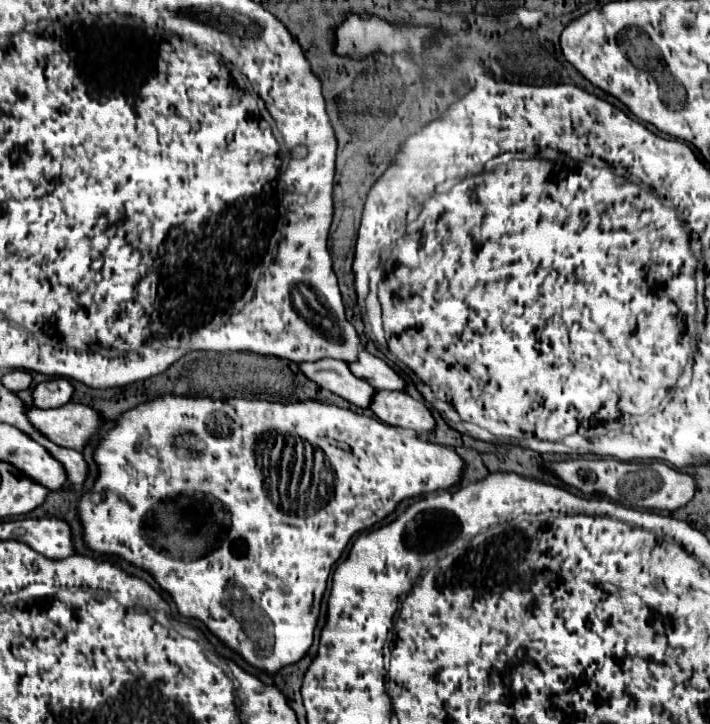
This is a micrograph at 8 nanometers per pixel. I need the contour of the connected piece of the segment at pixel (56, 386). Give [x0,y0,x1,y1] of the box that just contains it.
[33,378,75,408]

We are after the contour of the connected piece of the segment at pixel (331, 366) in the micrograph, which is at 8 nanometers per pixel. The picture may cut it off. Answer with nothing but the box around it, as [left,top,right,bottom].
[299,358,375,408]

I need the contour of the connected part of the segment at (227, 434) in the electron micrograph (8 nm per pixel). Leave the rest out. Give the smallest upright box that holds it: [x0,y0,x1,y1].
[79,396,463,672]

